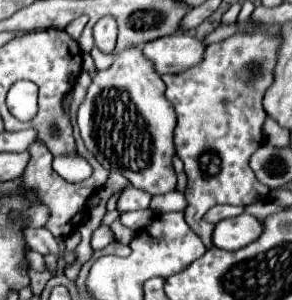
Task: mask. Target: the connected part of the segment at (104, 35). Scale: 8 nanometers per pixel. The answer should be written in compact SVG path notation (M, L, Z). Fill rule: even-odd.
M103 17L95 23L93 27L93 37L95 37L95 47L99 47L103 53L113 53L115 43L117 43L117 23L113 17Z

